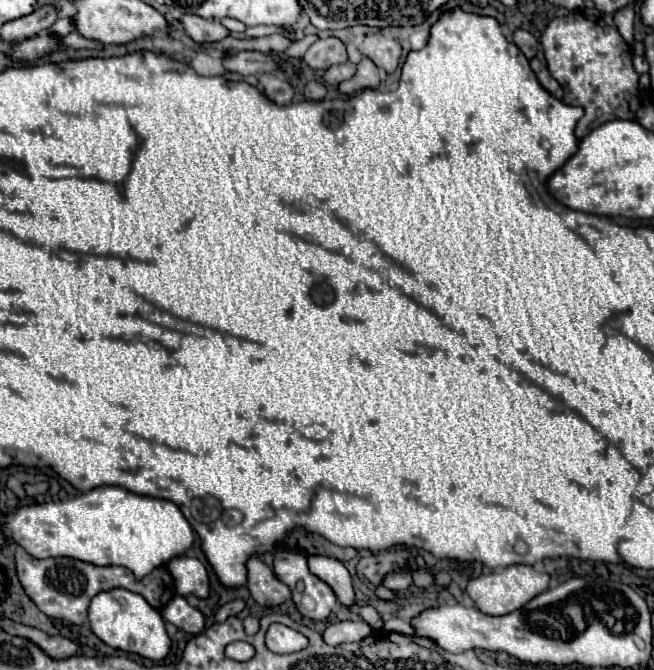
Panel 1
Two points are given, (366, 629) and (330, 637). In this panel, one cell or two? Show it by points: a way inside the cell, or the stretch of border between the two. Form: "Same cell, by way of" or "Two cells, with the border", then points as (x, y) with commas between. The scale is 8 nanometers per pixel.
Same cell, by way of (348, 633)

